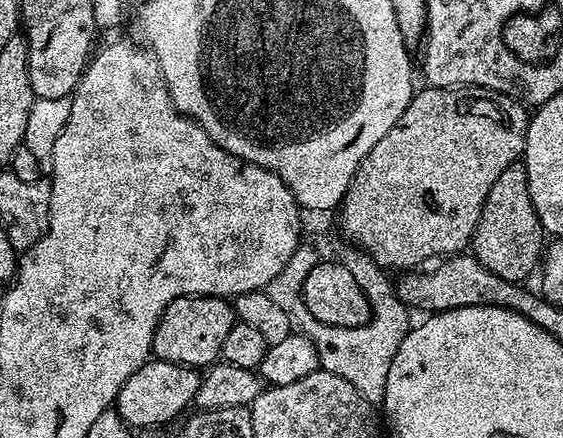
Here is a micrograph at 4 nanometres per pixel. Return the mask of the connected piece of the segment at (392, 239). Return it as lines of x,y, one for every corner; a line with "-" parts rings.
424,87
421,93
419,90
406,107
406,111
402,111
398,123
394,123
394,127
390,127
390,131
386,131
386,135
382,135
382,139
378,139
378,143
374,143
374,147
370,147
366,159
362,159
360,169
354,175
354,179
346,191
344,200
338,206
338,221
340,219
341,223
348,228
349,234
347,236
351,243
368,252
385,271
393,271
392,269
396,269
395,271
412,271
428,263
423,263
423,261
428,261
431,257
447,259
453,255
463,254
472,244
472,236
478,227
478,219
482,215
486,195
490,195
490,187
494,187
498,175
502,175
502,171
506,171
506,167
510,167
524,156
529,120
529,110
515,96
507,93
475,87
457,87
455,89

